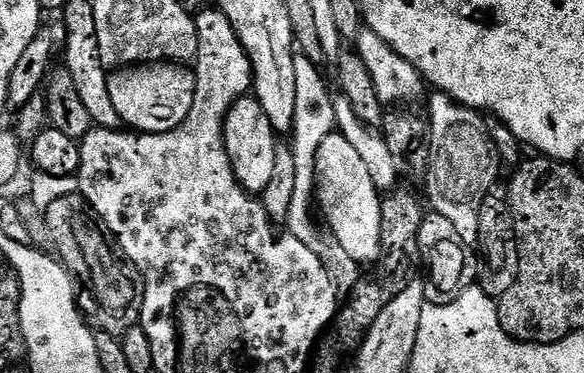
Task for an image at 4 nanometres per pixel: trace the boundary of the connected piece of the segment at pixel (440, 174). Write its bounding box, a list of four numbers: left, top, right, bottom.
[424,92,504,247]

